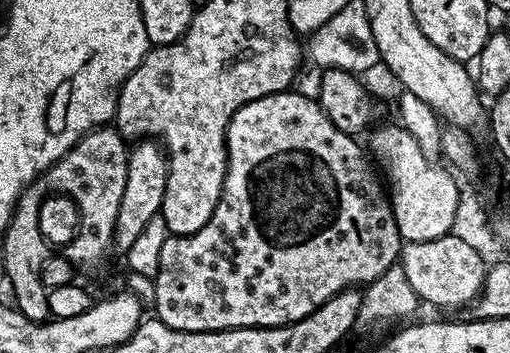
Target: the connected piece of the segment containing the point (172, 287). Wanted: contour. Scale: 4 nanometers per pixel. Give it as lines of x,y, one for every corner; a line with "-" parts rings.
284,92
282,94
270,94
261,100
253,100
249,104
245,104
235,113
233,120
227,129
227,175
223,181
223,191
221,192
221,200
217,204
217,208
213,212
213,216
209,220
209,224
205,224
205,228
201,228
192,234
176,234
168,236
161,246
159,270
153,279
155,285
155,310
153,310
154,317
160,318
165,324
169,324
169,328
177,328
185,332
209,332
210,330
236,330
237,328
245,328
246,326
284,326
290,322
299,322
305,316
309,316
309,312
313,312
321,304
325,304
325,300
329,300
337,292
354,287
355,282
360,284
371,283
391,265
398,263
401,258
401,239
399,236
399,229
395,223
395,217
391,211
391,200
388,191
379,183
379,178
375,175
376,167
373,165
372,159
365,153
361,147
355,143
356,139
345,133
341,128
337,128
331,122
331,117
327,115
326,110
318,101
315,102
311,98
306,98
303,94
295,94
296,92

